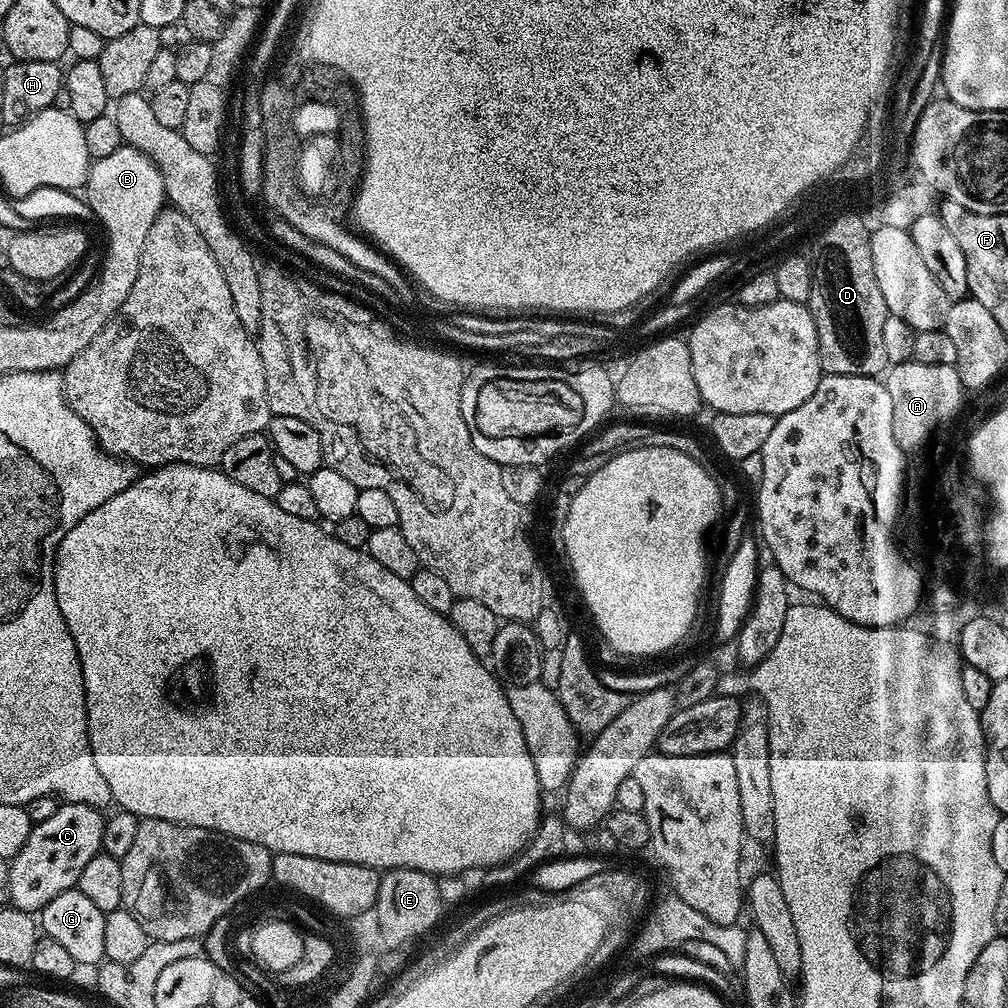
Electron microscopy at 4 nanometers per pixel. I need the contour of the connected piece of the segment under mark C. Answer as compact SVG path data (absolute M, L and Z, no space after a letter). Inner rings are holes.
M64 802L57 807L54 814L50 814L50 818L46 818L46 822L33 824L25 845L18 850L8 865L8 898L11 907L36 914L48 905L50 898L58 898L58 894L75 888L78 874L82 874L86 862L90 862L90 858L94 858L96 853L101 851L100 843L105 819L105 813L99 808L92 808L89 804Z

